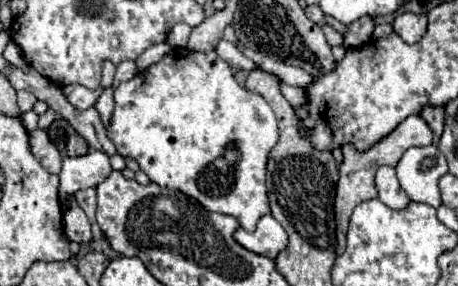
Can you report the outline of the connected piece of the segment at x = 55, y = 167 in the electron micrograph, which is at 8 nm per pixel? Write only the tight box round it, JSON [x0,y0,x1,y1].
[30,130,62,174]

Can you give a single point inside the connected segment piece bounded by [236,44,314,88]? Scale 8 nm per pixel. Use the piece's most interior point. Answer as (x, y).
(291, 75)

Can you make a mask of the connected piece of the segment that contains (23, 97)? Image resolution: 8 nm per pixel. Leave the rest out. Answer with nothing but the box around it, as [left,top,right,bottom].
[18,90,38,114]

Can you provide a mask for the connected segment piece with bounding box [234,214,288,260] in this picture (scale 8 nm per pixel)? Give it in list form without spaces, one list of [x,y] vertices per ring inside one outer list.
[[[270,214],[258,220],[258,226],[254,232],[246,232],[244,228],[238,228],[234,232],[234,240],[246,250],[272,260],[278,256],[278,252],[282,252],[288,246],[286,230]]]

